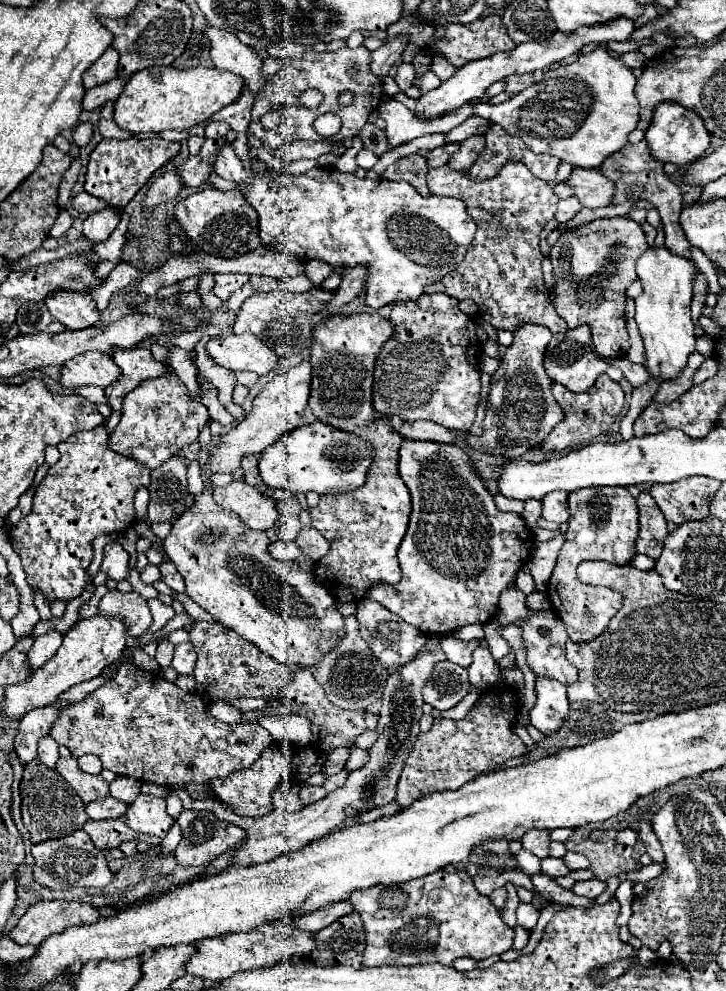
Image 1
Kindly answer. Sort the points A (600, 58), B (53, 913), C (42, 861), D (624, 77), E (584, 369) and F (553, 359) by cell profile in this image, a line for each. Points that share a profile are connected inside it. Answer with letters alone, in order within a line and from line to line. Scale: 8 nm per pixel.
A D
B
C
E F

